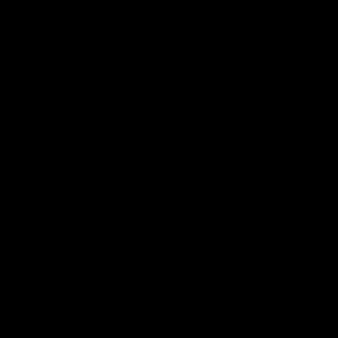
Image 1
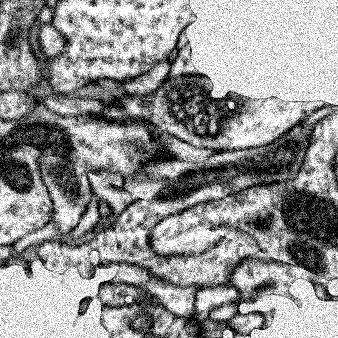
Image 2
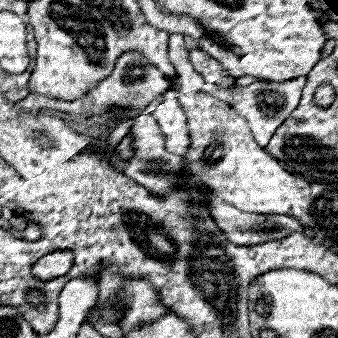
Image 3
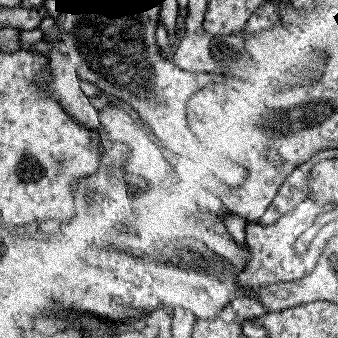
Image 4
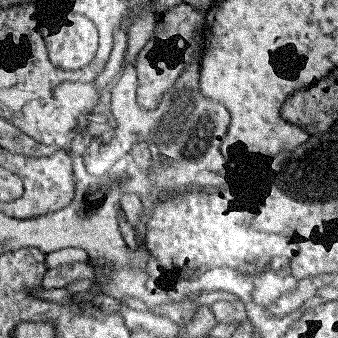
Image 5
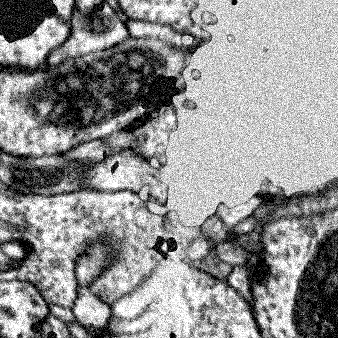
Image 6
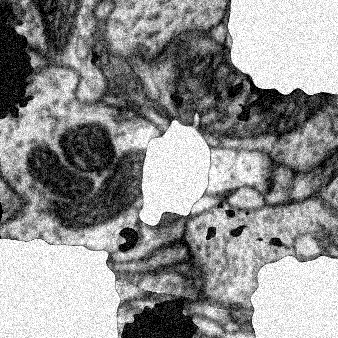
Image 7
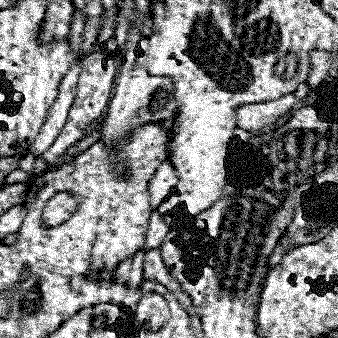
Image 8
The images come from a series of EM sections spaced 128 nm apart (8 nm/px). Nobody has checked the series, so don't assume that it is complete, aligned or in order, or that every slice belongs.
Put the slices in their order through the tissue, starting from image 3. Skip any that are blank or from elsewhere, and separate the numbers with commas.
3, 2, 6, 7, 8, 4, 5

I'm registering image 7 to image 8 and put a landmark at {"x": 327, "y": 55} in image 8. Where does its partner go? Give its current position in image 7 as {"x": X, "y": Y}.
{"x": 87, "y": 76}

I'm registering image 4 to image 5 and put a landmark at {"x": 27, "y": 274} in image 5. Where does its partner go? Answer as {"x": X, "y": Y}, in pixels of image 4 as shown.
{"x": 303, "y": 336}

